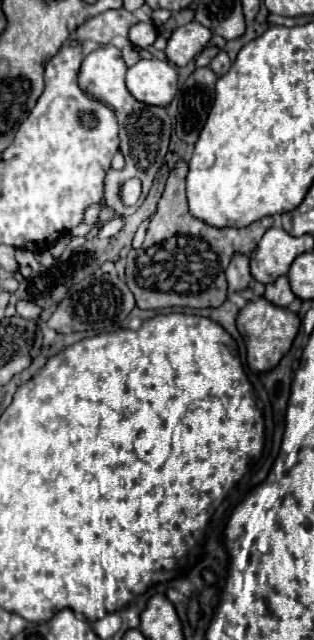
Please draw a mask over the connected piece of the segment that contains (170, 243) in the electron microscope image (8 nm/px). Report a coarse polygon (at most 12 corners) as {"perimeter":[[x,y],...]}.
{"perimeter":[[178,160],[126,284],[144,310],[216,308],[274,218],[214,228]]}

